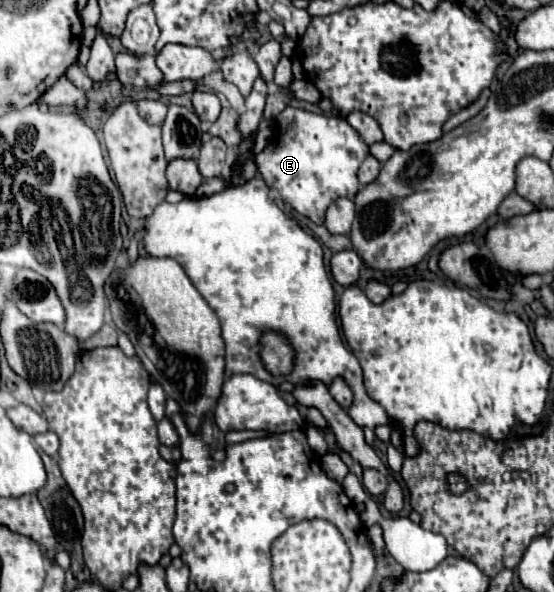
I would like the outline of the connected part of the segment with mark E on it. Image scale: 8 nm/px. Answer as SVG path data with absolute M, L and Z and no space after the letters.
M288 106L276 116L276 128L268 146L256 154L258 172L270 190L276 190L286 204L324 224L324 214L336 198L354 200L360 182L358 166L368 156L368 144L344 116L324 116Z

